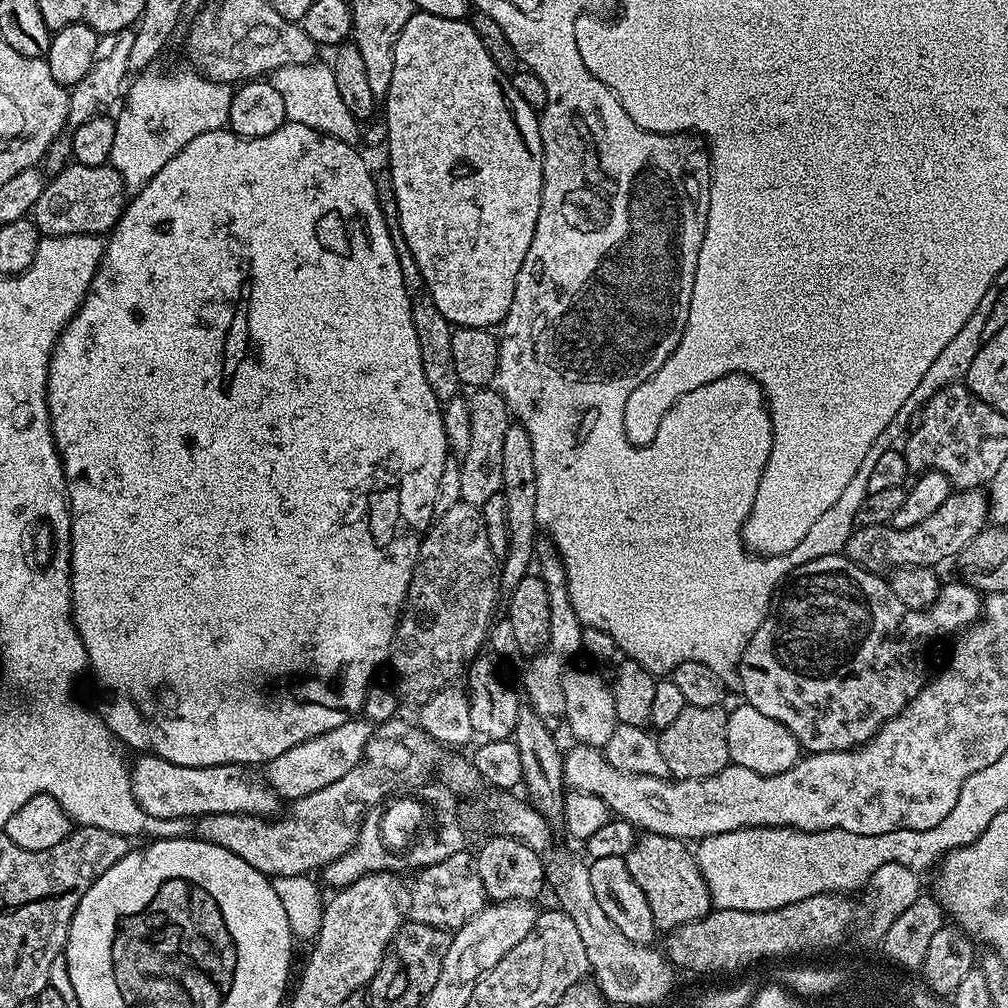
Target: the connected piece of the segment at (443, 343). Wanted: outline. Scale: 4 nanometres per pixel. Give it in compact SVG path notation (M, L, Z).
M387 166L377 167L374 172L376 181L376 197L378 206L382 210L382 218L386 222L386 230L390 230L390 242L394 242L394 250L398 253L398 266L402 270L404 284L408 288L408 295L412 297L412 321L414 322L414 334L418 334L418 346L422 350L422 371L426 374L426 383L430 390L442 402L447 402L461 391L462 385L458 378L458 370L454 370L454 353L450 342L454 325L444 317L442 310L434 306L432 296L424 286L424 279L418 270L418 262L414 262L414 254L406 246L406 234L402 234L402 222L398 214L398 202L392 185L392 171Z

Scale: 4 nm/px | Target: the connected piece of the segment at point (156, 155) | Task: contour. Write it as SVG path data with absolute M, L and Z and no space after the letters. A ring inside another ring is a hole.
M148 70L137 75L127 85L126 95L114 116L116 129L110 163L124 179L125 189L128 190L139 190L147 180L154 178L154 174L158 174L158 170L162 170L162 166L166 166L166 162L170 162L174 154L178 154L187 144L194 142L198 134L221 131L227 125L230 114L233 89L229 85L210 80L195 70L180 72L177 76L171 76L168 72L154 71Z

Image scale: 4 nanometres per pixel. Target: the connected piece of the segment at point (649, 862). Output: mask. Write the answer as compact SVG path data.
M645 831L626 859L630 878L638 882L642 894L646 894L646 902L650 902L650 914L654 914L657 929L675 930L713 911L712 895L696 864L693 849L685 841Z

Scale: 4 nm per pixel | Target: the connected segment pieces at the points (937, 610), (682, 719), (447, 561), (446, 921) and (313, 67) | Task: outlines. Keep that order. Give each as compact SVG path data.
M847 556L814 558L789 572L776 585L766 618L758 626L754 638L748 640L738 663L743 699L754 706L754 710L766 714L766 718L782 722L805 753L857 748L887 720L893 720L907 708L908 701L920 691L922 679L916 651L927 640L959 633L981 612L981 593L968 582L945 583L933 604L923 611L916 611L903 604L883 575L868 572Z
M685 706L677 720L671 726L666 726L658 736L662 758L666 758L669 773L678 780L701 780L728 767L727 721L728 712L723 707Z
M463 502L450 506L450 510L439 513L433 519L428 531L424 533L404 599L404 610L396 626L392 646L388 649L387 663L392 664L392 672L396 675L394 691L405 705L424 704L436 692L449 687L453 683L452 676L459 672L461 675L465 665L485 647L490 621L493 619L492 599L496 592L498 557L494 550L490 550L481 509L477 505Z
M471 851L458 852L445 861L421 868L412 884L412 908L417 917L428 918L436 928L455 930L463 926L474 914L486 907L482 877L478 874L475 855Z
M320 63L287 64L270 73L270 83L278 94L282 94L286 117L291 123L310 126L325 136L336 137L355 147L359 145L361 125L343 105L331 67L327 63Z

